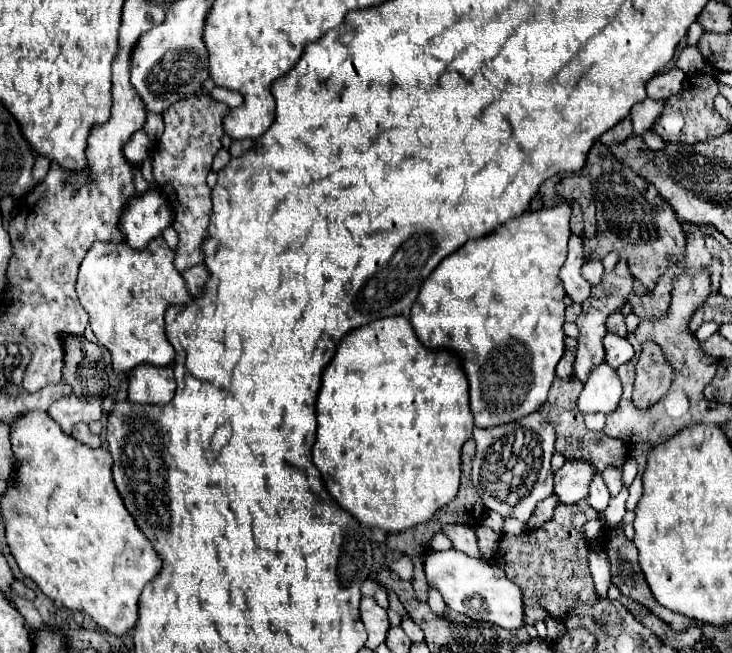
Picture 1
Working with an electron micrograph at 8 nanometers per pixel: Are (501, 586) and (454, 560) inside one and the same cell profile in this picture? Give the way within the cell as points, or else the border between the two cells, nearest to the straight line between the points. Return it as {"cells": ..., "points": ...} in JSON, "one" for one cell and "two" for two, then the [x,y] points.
{"cells":"one","points":[[474,583]]}

